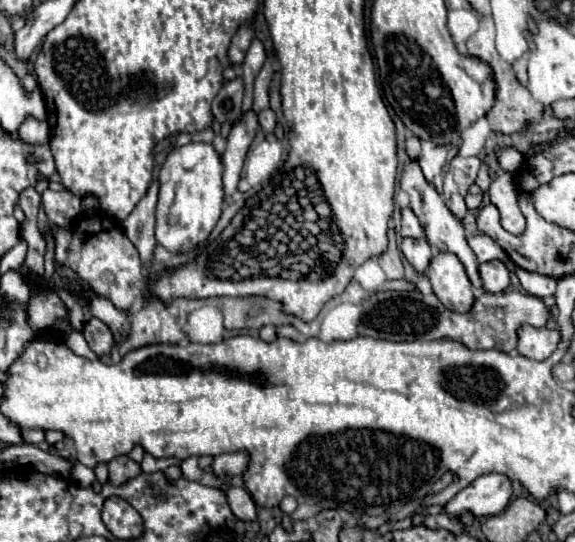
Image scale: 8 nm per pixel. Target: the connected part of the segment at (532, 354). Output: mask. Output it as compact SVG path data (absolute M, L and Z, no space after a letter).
M521 324L517 330L517 350L519 354L531 360L545 360L553 354L559 342L559 330L549 328L533 328L529 324Z

